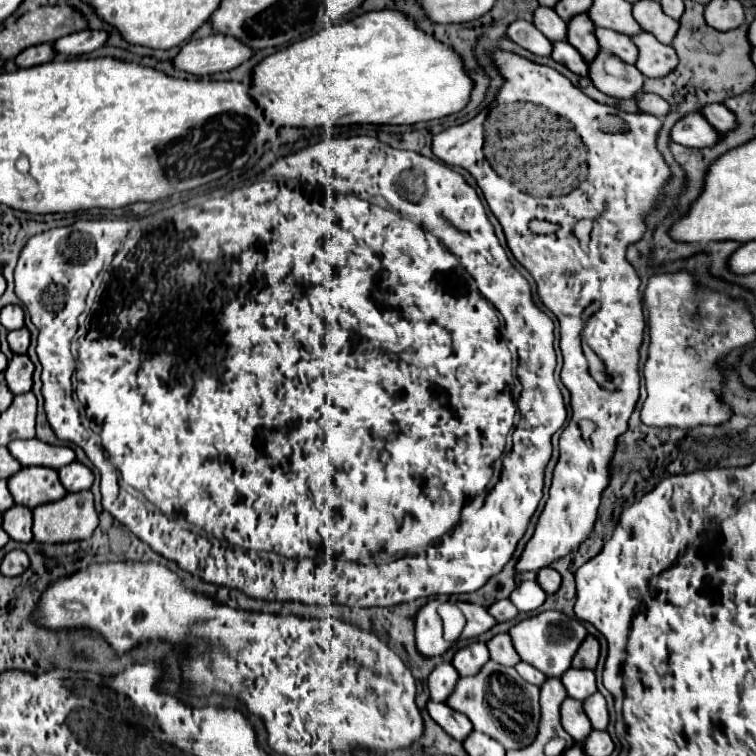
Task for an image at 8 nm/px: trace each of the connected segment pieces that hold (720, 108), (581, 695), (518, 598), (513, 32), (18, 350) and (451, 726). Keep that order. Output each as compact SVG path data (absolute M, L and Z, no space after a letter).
M711 103L711 107L703 107L701 115L721 133L735 129L735 115L723 103Z
M569 669L563 673L561 683L563 683L567 695L577 701L585 701L589 695L593 695L597 691L595 673L589 669Z
M523 581L519 587L511 593L511 601L519 611L533 611L543 605L545 601L545 591L539 587L537 581Z
M513 21L507 29L507 37L511 37L511 41L535 55L551 55L551 41L529 21Z
M25 327L11 331L7 335L7 343L15 355L25 355L29 349L29 331Z
M429 701L429 703L427 703L427 711L429 711L431 719L433 719L443 731L447 731L447 735L451 735L451 737L457 739L457 741L463 741L463 739L473 731L471 721L469 721L463 713L457 713L457 711L453 711L451 707L447 707L445 703Z

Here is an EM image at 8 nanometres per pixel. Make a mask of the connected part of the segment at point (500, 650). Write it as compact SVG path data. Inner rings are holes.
M499 633L491 641L487 641L487 649L489 649L489 655L495 663L515 667L521 661L519 655L515 653L515 649L511 645L511 637L507 633Z

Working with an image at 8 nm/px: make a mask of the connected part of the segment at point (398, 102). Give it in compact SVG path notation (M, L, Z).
M371 11L347 23L329 23L313 37L301 39L259 61L251 73L251 97L275 127L333 125L415 125L461 111L471 97L473 81L463 71L459 55L423 33L399 11Z

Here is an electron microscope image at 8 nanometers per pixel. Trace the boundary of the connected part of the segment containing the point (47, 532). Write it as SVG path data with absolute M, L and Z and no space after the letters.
M91 491L67 493L59 501L45 503L45 505L39 505L33 509L33 539L41 545L89 539L97 525L99 525L99 517L93 507L93 493Z

